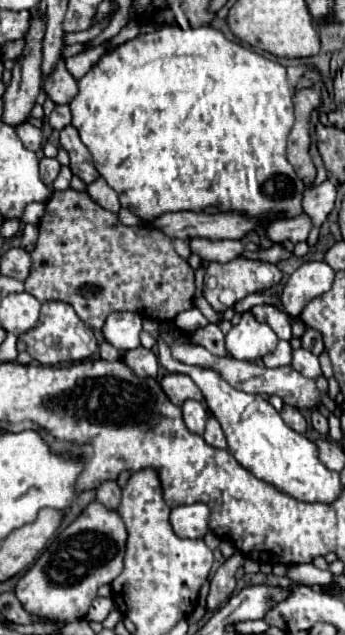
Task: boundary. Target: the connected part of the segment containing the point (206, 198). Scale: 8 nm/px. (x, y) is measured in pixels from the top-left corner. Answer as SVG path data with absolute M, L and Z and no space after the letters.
M165 25L151 33L139 33L135 39L125 41L117 49L105 53L91 71L81 77L79 81L79 93L71 101L71 125L79 131L79 137L83 145L89 149L93 163L101 177L109 183L111 189L117 191L121 207L131 209L137 217L151 221L159 217L161 213L169 211L195 211L201 213L205 207L217 207L219 211L231 211L231 213L251 213L251 217L263 217L263 213L287 213L287 217L299 217L303 213L301 207L301 195L305 191L305 185L297 179L293 167L285 159L285 147L287 147L287 135L293 127L293 101L291 101L291 87L287 83L285 67L277 61L269 61L263 55L255 53L253 49L247 49L239 43L229 41L221 31L213 29L211 25L203 25L197 29L181 29L179 25Z

